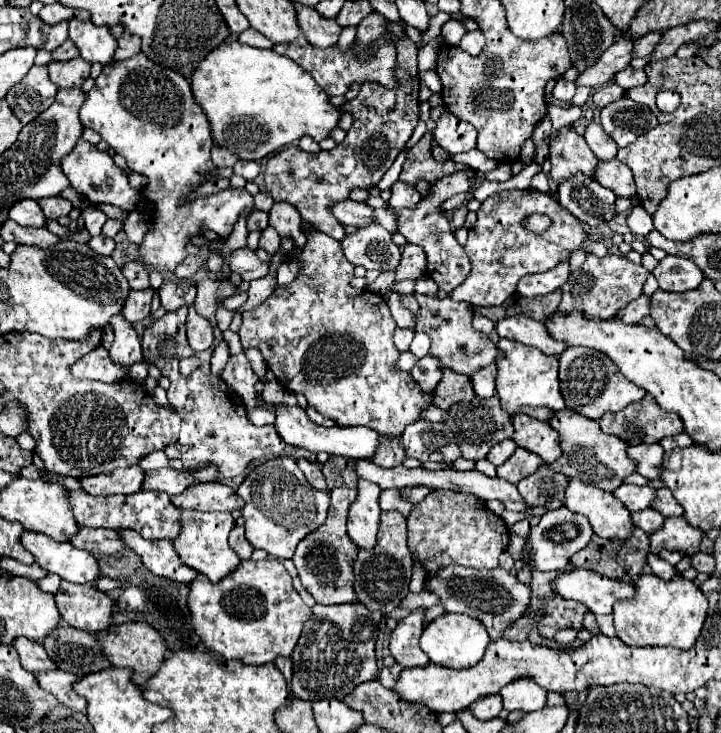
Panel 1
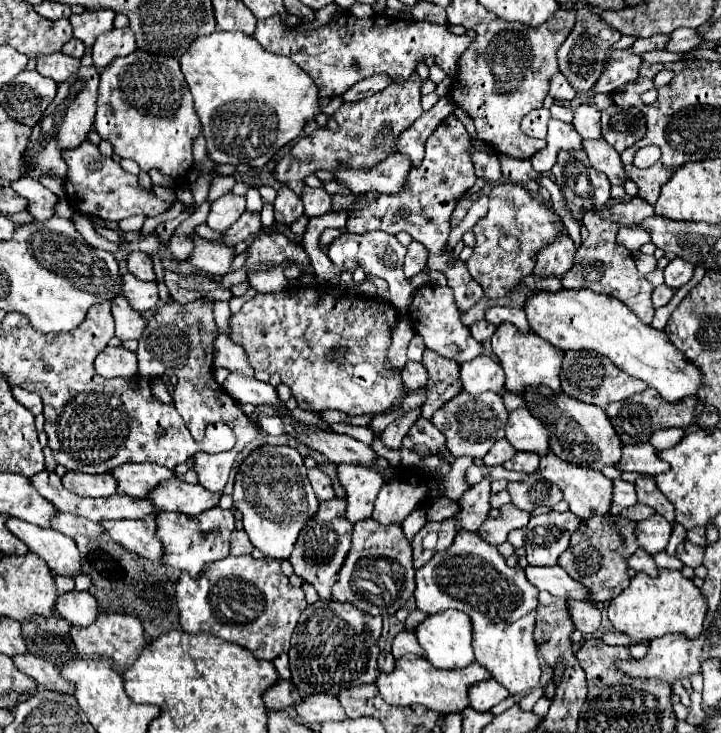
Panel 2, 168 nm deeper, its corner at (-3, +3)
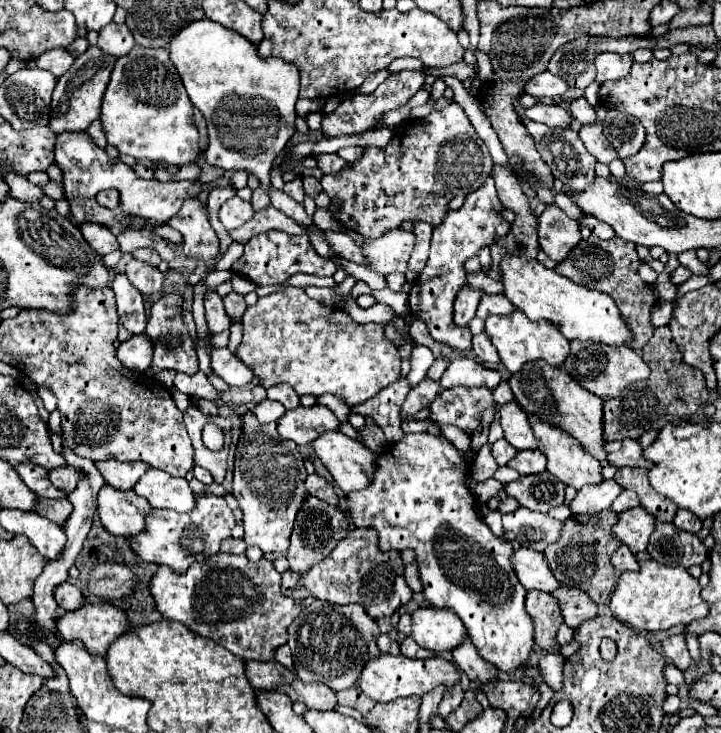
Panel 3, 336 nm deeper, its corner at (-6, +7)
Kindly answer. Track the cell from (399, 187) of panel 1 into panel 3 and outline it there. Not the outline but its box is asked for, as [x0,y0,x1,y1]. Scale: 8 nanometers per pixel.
[317,153,349,175]

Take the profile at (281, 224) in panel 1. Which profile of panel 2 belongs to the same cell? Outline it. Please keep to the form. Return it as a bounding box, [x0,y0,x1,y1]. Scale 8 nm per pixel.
[274,187,304,225]

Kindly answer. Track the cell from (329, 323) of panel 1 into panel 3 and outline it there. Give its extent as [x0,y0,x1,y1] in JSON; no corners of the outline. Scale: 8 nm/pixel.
[237,287,401,405]

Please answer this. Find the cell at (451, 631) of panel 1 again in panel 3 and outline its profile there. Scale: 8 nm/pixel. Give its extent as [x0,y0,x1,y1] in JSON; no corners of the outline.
[411,607,469,653]

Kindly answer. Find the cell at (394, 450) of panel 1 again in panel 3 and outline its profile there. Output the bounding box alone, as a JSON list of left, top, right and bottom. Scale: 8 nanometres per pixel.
[401,377,441,419]

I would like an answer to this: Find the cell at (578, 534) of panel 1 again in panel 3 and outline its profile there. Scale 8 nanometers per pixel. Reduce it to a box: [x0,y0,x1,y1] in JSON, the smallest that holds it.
[503,509,565,551]

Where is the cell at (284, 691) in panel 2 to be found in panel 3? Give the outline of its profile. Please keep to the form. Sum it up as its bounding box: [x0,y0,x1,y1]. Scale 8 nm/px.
[245,661,287,691]

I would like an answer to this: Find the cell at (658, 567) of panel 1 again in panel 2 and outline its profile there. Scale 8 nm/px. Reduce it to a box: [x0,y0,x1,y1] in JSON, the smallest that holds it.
[628,549,658,575]

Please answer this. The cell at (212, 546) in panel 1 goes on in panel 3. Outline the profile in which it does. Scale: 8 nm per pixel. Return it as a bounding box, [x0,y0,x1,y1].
[131,495,235,573]

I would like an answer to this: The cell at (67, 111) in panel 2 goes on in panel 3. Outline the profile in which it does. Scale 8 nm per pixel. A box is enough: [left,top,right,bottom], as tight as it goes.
[49,47,115,135]

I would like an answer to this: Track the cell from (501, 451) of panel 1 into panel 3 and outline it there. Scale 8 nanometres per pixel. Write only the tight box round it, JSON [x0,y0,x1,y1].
[491,439,517,465]

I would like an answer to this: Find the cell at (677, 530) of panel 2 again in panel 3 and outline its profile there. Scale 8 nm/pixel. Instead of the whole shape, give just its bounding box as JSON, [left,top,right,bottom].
[673,509,701,533]

